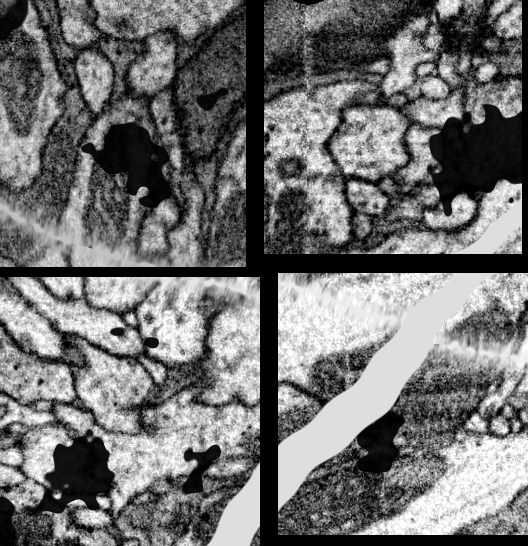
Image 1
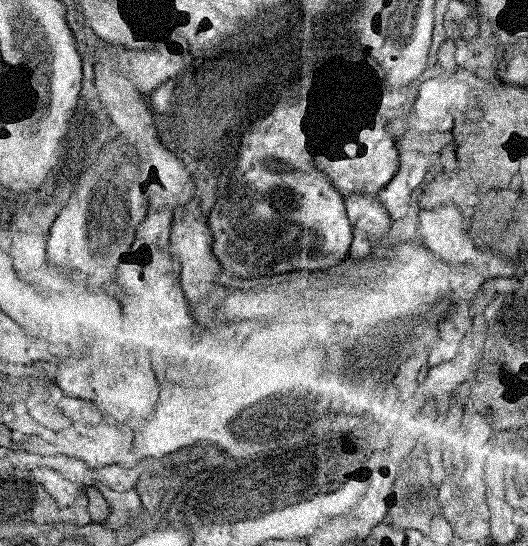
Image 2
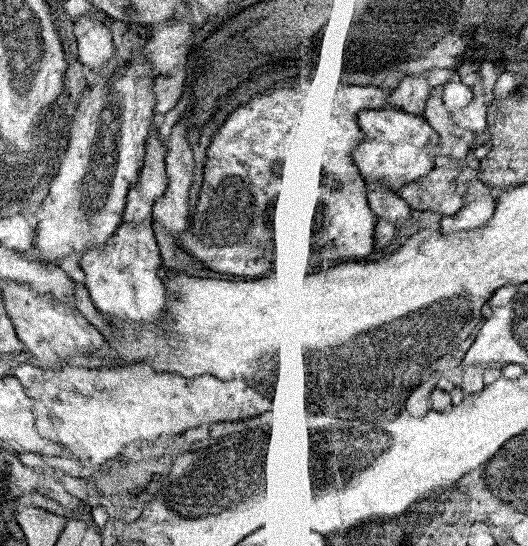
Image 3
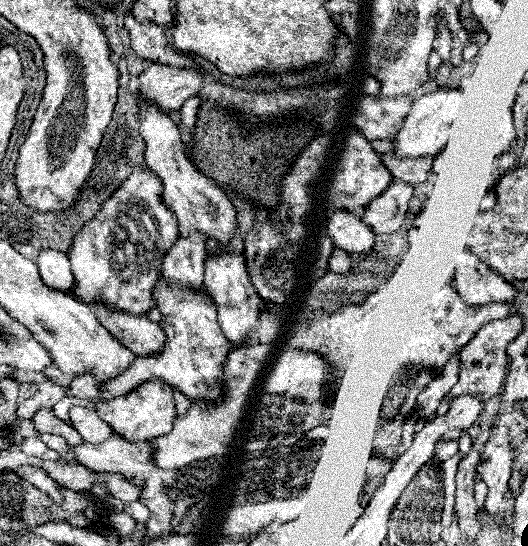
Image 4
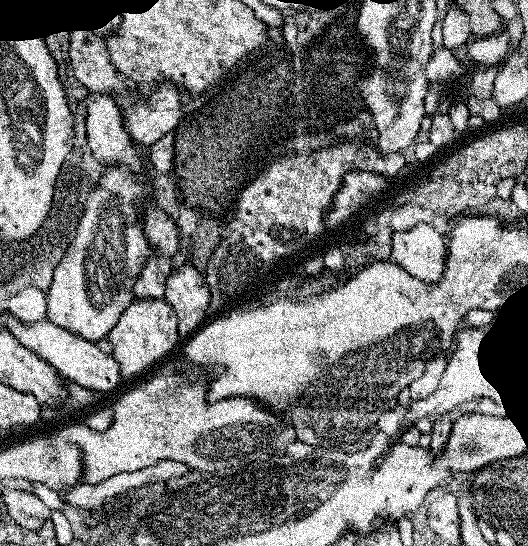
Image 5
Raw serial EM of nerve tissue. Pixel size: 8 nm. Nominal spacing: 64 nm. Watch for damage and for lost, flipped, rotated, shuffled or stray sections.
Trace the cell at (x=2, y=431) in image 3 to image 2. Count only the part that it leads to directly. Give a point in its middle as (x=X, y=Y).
(x=110, y=443)

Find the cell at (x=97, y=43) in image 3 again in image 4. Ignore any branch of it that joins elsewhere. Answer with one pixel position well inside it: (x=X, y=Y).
(x=200, y=206)

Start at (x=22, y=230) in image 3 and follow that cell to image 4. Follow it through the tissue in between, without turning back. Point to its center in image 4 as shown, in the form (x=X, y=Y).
(x=55, y=266)

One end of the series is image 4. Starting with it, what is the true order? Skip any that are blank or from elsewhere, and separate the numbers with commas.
4, 2, 5, 1, 3

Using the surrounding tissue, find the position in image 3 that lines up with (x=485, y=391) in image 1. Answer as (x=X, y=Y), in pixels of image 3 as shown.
(x=428, y=369)

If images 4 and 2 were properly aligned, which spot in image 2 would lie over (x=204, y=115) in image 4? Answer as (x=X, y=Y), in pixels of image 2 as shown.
(x=174, y=99)

